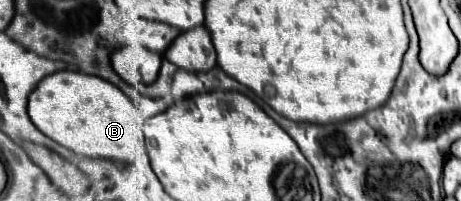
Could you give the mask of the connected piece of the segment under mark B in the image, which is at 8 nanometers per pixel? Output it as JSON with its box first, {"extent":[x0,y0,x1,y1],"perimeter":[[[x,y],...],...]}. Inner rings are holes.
{"extent":[28,71,146,165],"perimeter":[[[56,71],[42,79],[30,93],[28,115],[32,123],[56,143],[74,153],[98,159],[114,159],[116,163],[134,165],[146,159],[144,131],[138,109],[116,85],[80,71]]]}

